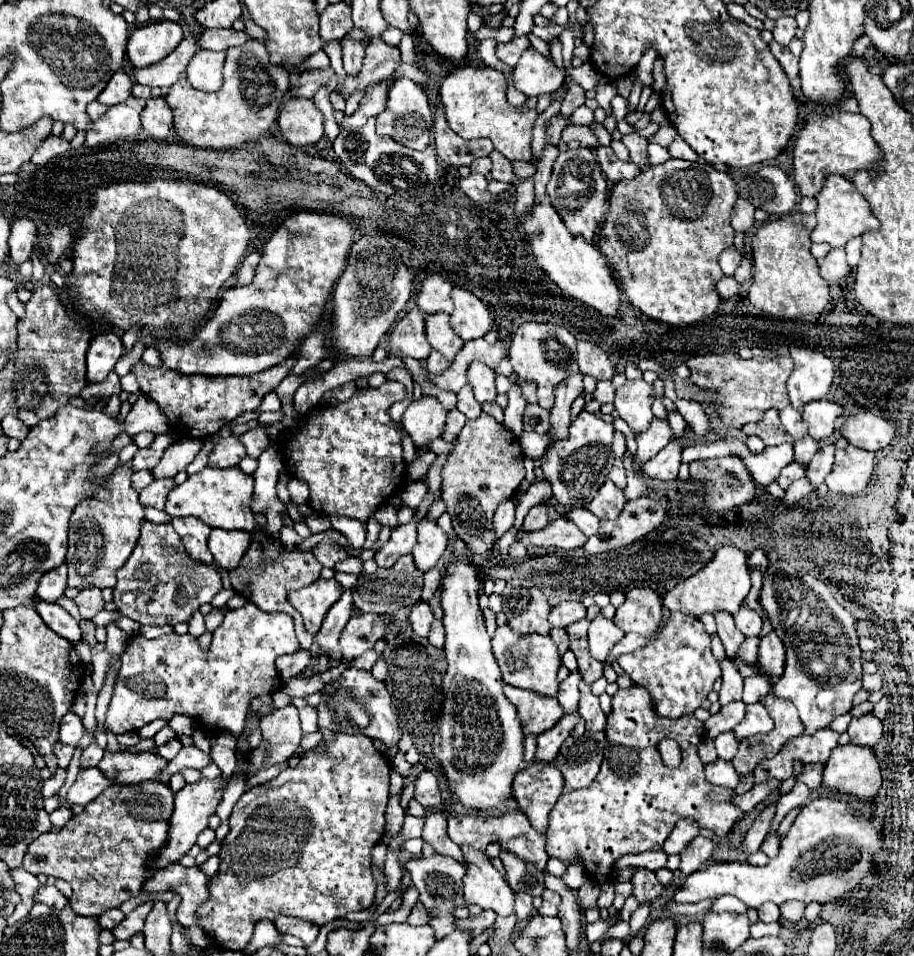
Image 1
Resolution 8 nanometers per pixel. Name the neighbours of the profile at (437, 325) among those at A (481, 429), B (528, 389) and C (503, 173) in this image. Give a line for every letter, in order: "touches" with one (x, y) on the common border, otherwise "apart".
A: apart
B: apart
C: apart

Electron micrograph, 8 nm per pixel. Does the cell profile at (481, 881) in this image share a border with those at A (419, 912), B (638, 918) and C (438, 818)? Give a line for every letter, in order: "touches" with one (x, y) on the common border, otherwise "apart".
A: apart
B: apart
C: touches (462, 853)

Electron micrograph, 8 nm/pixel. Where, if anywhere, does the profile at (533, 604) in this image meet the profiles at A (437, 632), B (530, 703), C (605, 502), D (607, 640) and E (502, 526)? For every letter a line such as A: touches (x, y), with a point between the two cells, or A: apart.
A: apart
B: apart
C: apart
D: apart
E: apart

